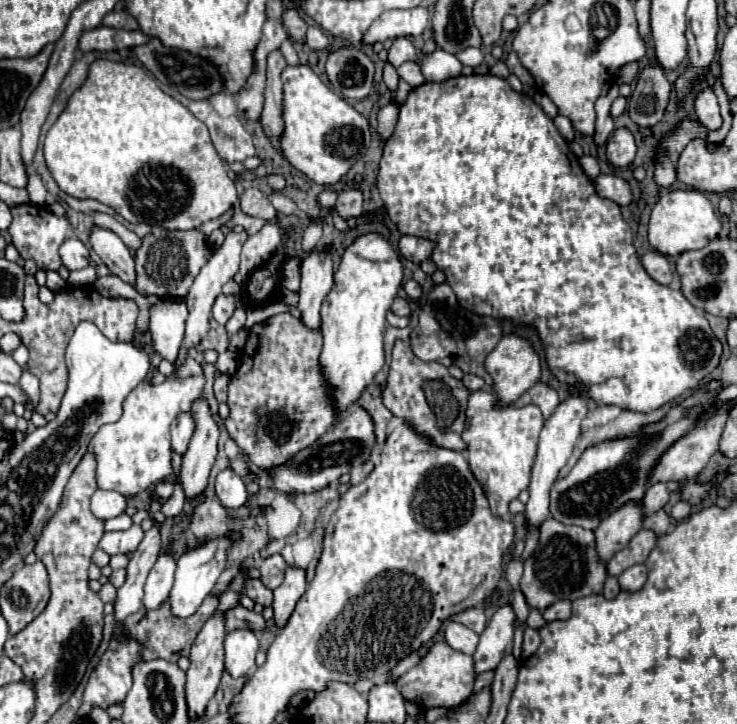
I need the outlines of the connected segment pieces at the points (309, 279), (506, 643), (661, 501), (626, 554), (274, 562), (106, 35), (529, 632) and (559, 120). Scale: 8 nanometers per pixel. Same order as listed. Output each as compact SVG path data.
M323 251L309 253L301 263L301 291L297 309L301 311L301 323L307 329L319 329L319 309L335 285L333 273L333 261Z
M503 605L491 617L487 629L481 633L477 651L473 653L475 671L483 673L495 669L499 661L513 649L513 631L515 631L515 611L511 605Z
M669 481L669 483L653 483L645 497L641 499L643 505L641 505L641 513L643 517L649 517L653 513L657 513L659 509L663 509L663 505L669 501L669 495L679 487L677 481Z
M645 529L639 531L623 551L619 551L611 561L607 561L607 573L613 577L619 577L631 565L645 563L655 543L657 543L657 535L653 531L645 531Z
M273 555L273 557L267 557L259 563L259 571L261 571L261 583L267 587L267 589L275 589L283 583L283 575L285 575L285 569L287 569L287 563L281 555Z
M97 27L91 31L85 31L79 41L79 49L83 53L87 51L113 51L113 49L131 49L137 45L143 45L151 37L145 35L143 31L123 31L123 29L113 29L113 27Z
M527 627L527 629L525 629L525 639L523 639L523 657L531 657L531 655L537 651L539 645L541 645L539 631Z
M557 115L555 119L553 119L553 123L557 125L557 131L565 137L565 141L573 141L573 135L575 135L575 131L573 131L573 127L571 127L571 121L567 119L567 117L563 117L563 115Z

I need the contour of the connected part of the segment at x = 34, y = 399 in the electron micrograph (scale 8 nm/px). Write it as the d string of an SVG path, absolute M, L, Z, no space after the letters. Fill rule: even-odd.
M25 371L23 377L20 378L19 387L25 391L25 395L29 398L29 402L25 407L29 410L34 410L39 402L39 380L35 375L31 375L29 371Z

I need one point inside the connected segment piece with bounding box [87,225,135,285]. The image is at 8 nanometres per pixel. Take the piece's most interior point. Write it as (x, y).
(105, 243)

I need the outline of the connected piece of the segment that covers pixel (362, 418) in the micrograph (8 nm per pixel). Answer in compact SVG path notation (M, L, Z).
M353 405L341 417L341 421L337 421L333 425L333 429L329 429L325 435L321 435L311 447L299 451L291 461L277 467L273 471L273 485L275 485L275 489L279 489L283 493L291 493L291 495L319 491L319 489L327 487L329 483L339 481L339 477L349 473L353 467L369 461L373 447L375 447L373 419L369 417L369 413L365 409L361 409L359 405Z

